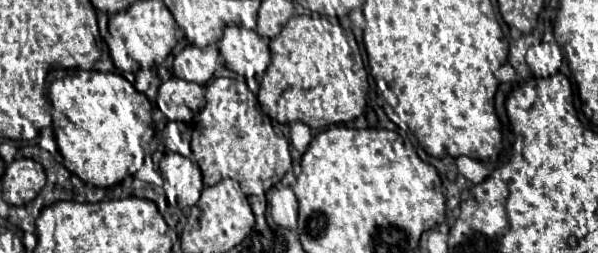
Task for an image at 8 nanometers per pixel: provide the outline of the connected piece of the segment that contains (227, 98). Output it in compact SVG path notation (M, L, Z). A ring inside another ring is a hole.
M225 77L213 79L207 85L205 97L207 97L205 109L199 111L199 115L193 117L193 139L191 139L193 159L201 167L203 185L209 187L209 185L219 183L221 179L232 178L237 179L247 197L249 195L263 197L292 168L289 141L285 139L285 135L281 133L277 123L269 121L269 117L263 117L263 113L257 105L257 97L249 91L247 83L235 81L235 79L225 79Z

